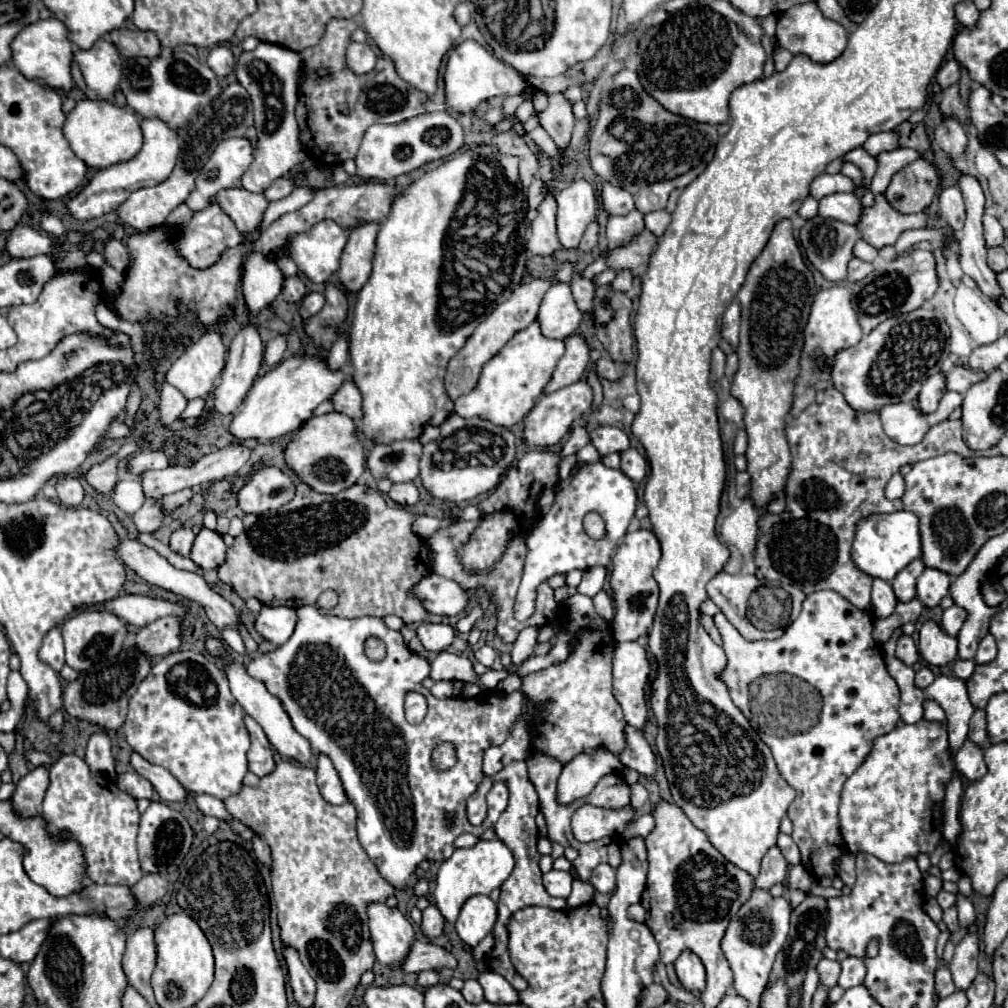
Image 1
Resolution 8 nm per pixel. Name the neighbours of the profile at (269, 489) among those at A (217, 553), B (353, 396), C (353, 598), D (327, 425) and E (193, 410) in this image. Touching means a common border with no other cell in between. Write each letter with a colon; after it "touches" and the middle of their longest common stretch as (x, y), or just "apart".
A: apart
B: apart
C: touches (276, 508)
D: touches (292, 472)
E: apart

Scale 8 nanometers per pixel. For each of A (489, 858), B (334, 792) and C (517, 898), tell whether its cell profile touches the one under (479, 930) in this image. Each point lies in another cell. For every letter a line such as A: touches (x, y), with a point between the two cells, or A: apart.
A: touches (465, 902)
B: apart
C: touches (496, 918)

